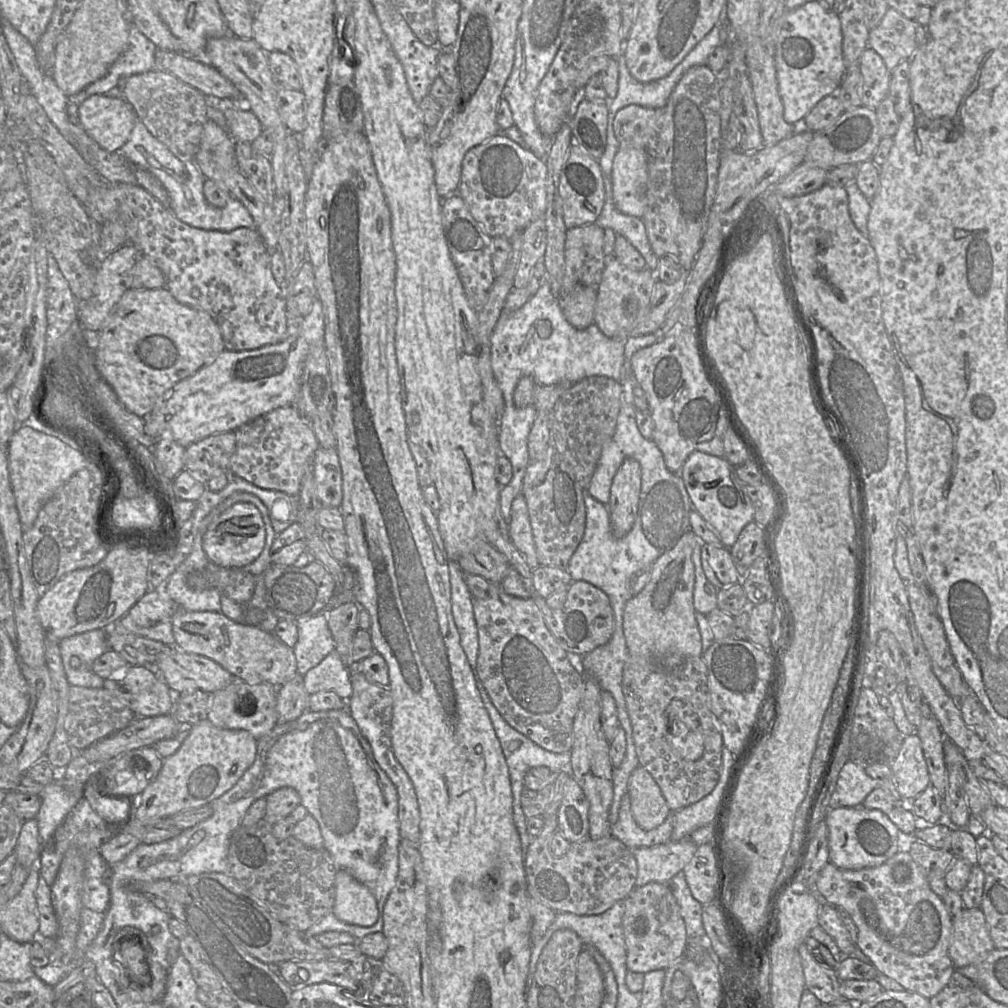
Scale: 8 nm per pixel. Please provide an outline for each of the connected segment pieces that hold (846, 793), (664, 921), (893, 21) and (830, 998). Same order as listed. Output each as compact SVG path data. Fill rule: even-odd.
M850 759L839 773L831 798L831 809L861 806L875 788L877 788L877 783L865 772L864 765Z
M650 882L641 887L634 887L622 901L622 926L628 971L645 974L666 969L683 957L688 940L685 922L667 883Z
M889 7L879 25L870 31L868 47L882 57L886 67L891 72L902 61L910 60L927 38L926 27L918 23L917 20L908 19L896 9Z
M805 943L799 946L806 989L810 990L825 1005L842 1002L845 998L839 992L840 980L835 970L817 959Z

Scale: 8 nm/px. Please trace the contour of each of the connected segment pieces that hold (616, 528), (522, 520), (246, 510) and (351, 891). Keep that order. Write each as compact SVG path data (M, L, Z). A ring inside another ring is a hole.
M626 458L617 470L610 488L607 508L611 532L616 539L623 538L632 529L641 492L641 467L633 458Z
M519 494L511 506L511 518L508 522L508 536L525 562L531 569L540 564L537 559L527 502L524 494Z
M238 502L209 524L202 537L202 548L209 562L221 567L241 568L262 553L265 539L265 525L259 510L252 503Z
M345 869L336 873L335 888L333 913L337 919L361 927L372 926L379 920L374 895Z

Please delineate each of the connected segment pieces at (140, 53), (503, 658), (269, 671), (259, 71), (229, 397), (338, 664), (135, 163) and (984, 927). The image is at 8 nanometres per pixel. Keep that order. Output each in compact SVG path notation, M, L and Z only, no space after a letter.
M130 25L127 46L107 74L80 92L67 97L67 100L79 105L92 95L105 95L122 78L154 70L156 50L157 47L149 39L134 25Z
M490 582L490 598L474 599L473 611L478 630L479 652L477 657L476 674L485 688L492 704L502 718L515 730L532 740L540 747L554 753L568 752L572 746L573 720L577 713L579 703L584 689L585 676L578 673L567 659L567 651L556 641L550 630L547 628L541 610L534 597L523 599L508 595L500 584Z
M178 610L171 619L174 646L187 653L205 656L227 670L234 679L249 684L281 686L297 673L293 649L274 633L258 626L237 623L221 612Z
M235 36L210 38L205 46L202 56L194 59L208 64L217 69L227 78L241 93L244 105L259 120L262 131L269 131L273 139L273 152L270 156L272 176L274 183L274 202L276 222L279 222L280 214L284 207L284 195L286 191L285 155L287 152L286 140L292 133L284 125L277 106L277 82L272 77L265 52L253 39L243 40Z
M316 299L304 318L289 318L286 335L281 341L246 351L224 349L192 375L165 391L153 409L142 417L145 433L153 440L170 438L186 448L210 435L235 431L261 415L295 403L299 396L304 362L313 348L324 345L324 330L323 308Z
M334 651L303 677L305 689L310 695L320 691L332 691L343 700L349 699L352 694L349 668Z
M138 117L128 140L118 153L133 167L149 171L162 183L169 194L170 212L181 222L205 231L230 232L238 228L255 228L250 213L239 200L230 197L224 207L210 205L203 194L205 177L195 162L179 160L149 132Z
M964 908L952 918L949 956L956 969L977 962L995 949L984 914L979 908Z

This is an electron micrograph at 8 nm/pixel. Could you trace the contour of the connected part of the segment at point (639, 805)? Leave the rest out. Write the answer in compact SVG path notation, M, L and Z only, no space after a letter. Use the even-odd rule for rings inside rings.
M637 766L630 774L627 792L632 816L644 830L658 827L671 812L660 787L642 766Z

